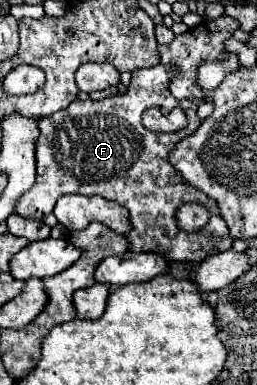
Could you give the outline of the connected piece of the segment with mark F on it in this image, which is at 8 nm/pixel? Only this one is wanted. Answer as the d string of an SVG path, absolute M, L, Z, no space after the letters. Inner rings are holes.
M152 66L146 70L136 70L132 74L130 86L124 94L116 94L110 96L106 100L94 102L94 100L74 100L66 110L60 110L52 116L40 118L40 132L42 136L38 138L38 176L36 176L36 184L30 192L26 192L26 196L22 196L22 200L18 200L18 208L16 214L24 216L24 218L44 218L48 214L52 214L54 204L60 196L66 194L100 194L104 198L110 198L114 202L118 202L120 206L128 208L130 212L130 224L132 230L126 234L128 242L132 244L132 252L154 252L154 254L164 254L168 260L178 260L178 262L198 262L204 260L206 256L214 256L216 252L226 252L232 248L234 240L228 232L228 226L224 222L224 218L220 216L218 204L216 200L212 200L206 194L192 194L192 188L184 182L184 178L176 172L176 168L168 162L168 154L170 150L184 138L196 132L196 128L200 126L200 120L196 116L196 102L190 100L176 100L170 90L168 90L168 82L170 76L174 76L174 70L170 66ZM148 106L158 106L158 108L176 108L182 106L182 110L186 112L188 118L188 126L182 132L172 132L172 134L154 134L150 130L146 130L140 122L140 114L148 108ZM186 202L200 202L206 204L212 212L210 224L206 224L206 228L202 228L202 232L196 234L186 234L182 230L178 230L178 226L174 224L174 212L178 210L178 206L186 204Z

